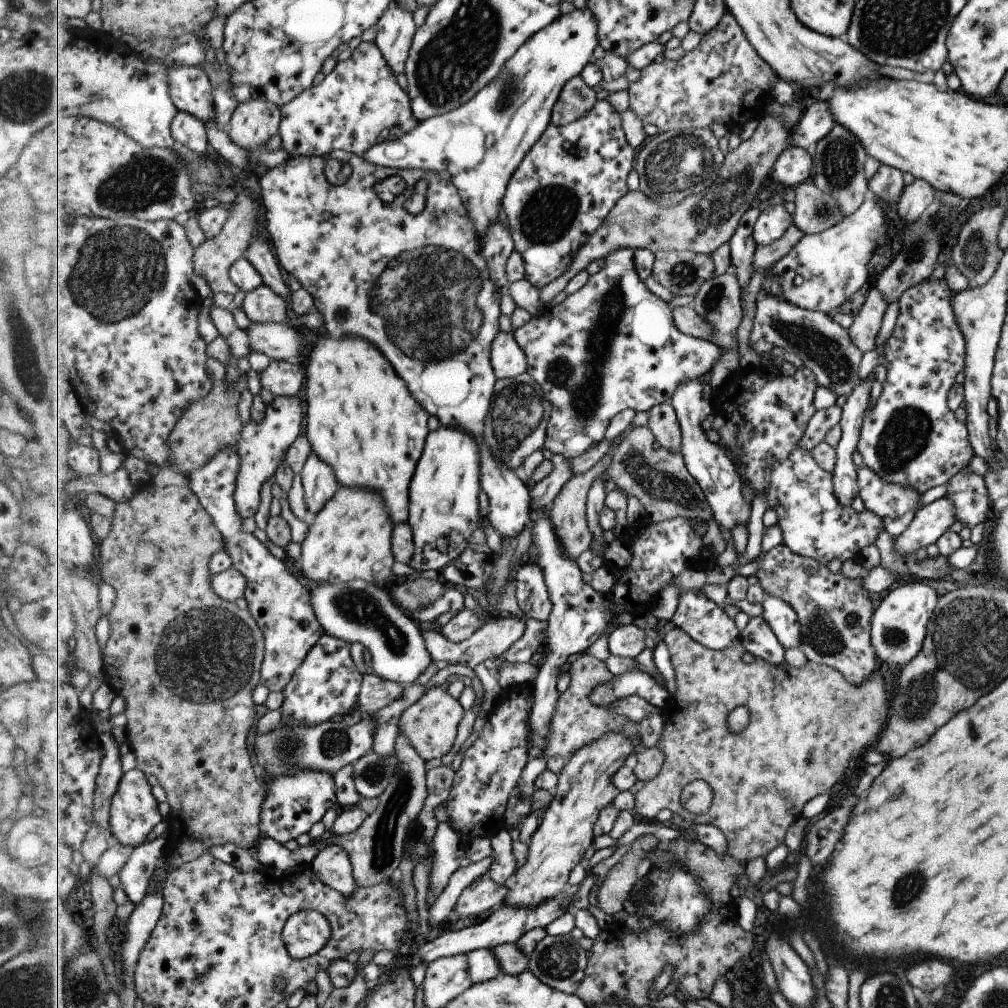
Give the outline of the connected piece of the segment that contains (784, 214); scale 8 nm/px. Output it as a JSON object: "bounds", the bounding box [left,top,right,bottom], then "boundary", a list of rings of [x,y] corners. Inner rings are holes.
{"bounds":[753,206,793,246],"boundary":[[[769,206],[762,212],[753,228],[756,244],[768,246],[778,242],[793,225],[793,216],[785,206]]]}

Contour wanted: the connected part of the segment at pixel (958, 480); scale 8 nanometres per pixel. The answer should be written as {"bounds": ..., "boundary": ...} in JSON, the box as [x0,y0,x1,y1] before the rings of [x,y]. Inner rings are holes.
{"bounds":[945,467,991,529],"boundary":[[[967,467],[957,472],[947,484],[945,499],[949,500],[954,520],[972,529],[983,522],[991,509],[983,477],[967,472]]]}

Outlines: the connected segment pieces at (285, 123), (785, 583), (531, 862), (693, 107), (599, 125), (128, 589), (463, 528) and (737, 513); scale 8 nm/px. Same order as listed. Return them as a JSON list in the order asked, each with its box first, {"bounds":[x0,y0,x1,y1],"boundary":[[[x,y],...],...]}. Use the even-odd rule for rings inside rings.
[{"bounds":[281,42,419,158],"boundary":[[[362,42],[349,59],[337,62],[333,71],[318,86],[305,90],[300,96],[291,100],[291,103],[282,107],[281,146],[287,149],[293,158],[323,157],[337,150],[345,150],[361,157],[377,145],[377,138],[385,128],[398,126],[407,133],[418,124],[419,120],[412,110],[410,94],[399,86],[396,73],[391,69],[378,44]]]},{"bounds":[755,544,876,685],"boundary":[[[781,544],[770,552],[762,552],[757,560],[759,569],[755,573],[762,589],[767,595],[777,595],[785,600],[791,607],[799,612],[802,625],[802,640],[800,647],[808,661],[815,662],[837,670],[850,684],[859,685],[876,670],[876,657],[870,642],[870,621],[873,614],[873,606],[867,590],[862,586],[862,578],[865,576],[862,570],[854,580],[849,580],[839,571],[829,572],[825,565],[818,564],[814,559],[801,557],[793,553],[786,545]]]},{"bounds":[503,733,637,910],"boundary":[[[610,733],[603,739],[578,751],[567,762],[562,774],[558,776],[558,785],[553,790],[553,803],[545,811],[545,814],[543,814],[539,829],[531,838],[527,861],[516,871],[503,906],[514,907],[515,910],[533,909],[538,908],[538,906],[541,907],[548,901],[564,895],[565,890],[569,886],[572,871],[582,863],[587,848],[594,844],[594,839],[596,838],[594,827],[597,820],[599,820],[603,808],[610,806],[620,793],[612,777],[622,767],[632,763],[635,752],[637,752],[637,747],[632,744],[632,741],[626,735],[622,733]]]},{"bounds":[630,12,778,133],"boundary":[[[729,12],[721,23],[707,35],[701,44],[677,62],[665,60],[661,64],[653,62],[641,70],[636,82],[630,84],[630,110],[645,124],[653,124],[660,133],[668,131],[688,131],[711,126],[716,120],[723,122],[729,130],[743,127],[749,120],[761,121],[775,106],[772,88],[778,80],[775,70],[757,53],[741,29],[735,16]]]},{"bounds":[502,99,636,290],"boundary":[[[604,99],[572,124],[551,124],[511,178],[502,207],[525,262],[525,279],[539,290],[568,272],[574,257],[629,193],[627,178],[636,168],[636,150],[625,138],[619,114]]]},{"bounds":[96,484,267,879],"boundary":[[[149,484],[149,486],[143,486],[143,488],[137,488],[137,492],[134,494],[132,499],[128,501],[120,501],[116,504],[116,512],[113,518],[111,518],[112,522],[112,530],[109,532],[109,535],[103,540],[98,542],[98,576],[96,577],[98,581],[102,581],[108,583],[110,586],[113,586],[116,589],[116,602],[113,606],[112,612],[109,615],[110,619],[110,638],[107,641],[105,648],[102,650],[104,657],[104,673],[106,682],[113,686],[118,695],[123,696],[125,700],[127,700],[127,718],[129,718],[129,740],[131,740],[131,749],[135,751],[137,754],[137,758],[139,758],[139,769],[142,772],[145,772],[147,775],[154,775],[158,780],[158,785],[160,785],[164,791],[166,792],[167,802],[170,806],[169,815],[165,818],[165,822],[167,823],[168,828],[168,847],[166,849],[165,856],[163,860],[159,863],[158,868],[156,869],[156,874],[154,875],[155,879],[161,879],[164,875],[170,874],[177,868],[180,868],[183,864],[186,864],[190,861],[195,861],[199,859],[201,856],[209,853],[209,850],[215,846],[223,845],[223,844],[234,844],[237,847],[242,849],[251,848],[251,846],[255,846],[258,844],[259,840],[264,837],[263,828],[262,828],[262,813],[264,812],[263,806],[266,802],[267,788],[259,782],[259,778],[257,778],[257,774],[255,774],[255,768],[253,768],[253,758],[251,758],[251,752],[249,752],[249,732],[251,732],[251,728],[257,722],[257,704],[255,700],[253,700],[253,690],[258,688],[260,681],[262,680],[262,665],[265,660],[266,655],[266,637],[264,636],[262,628],[258,625],[258,621],[255,620],[254,614],[250,612],[250,610],[241,610],[235,602],[230,602],[224,600],[217,592],[214,590],[214,586],[212,585],[212,576],[213,572],[210,568],[211,560],[217,555],[221,550],[224,549],[224,540],[222,539],[222,535],[220,531],[216,528],[214,521],[211,519],[210,513],[202,506],[202,502],[199,501],[198,496],[194,492],[193,489],[185,486],[184,488],[177,488],[177,486],[167,486],[162,489],[159,486],[154,486],[153,484]]]},{"bounds":[408,424,482,572],"boundary":[[[441,424],[426,439],[426,449],[410,485],[408,524],[414,535],[416,552],[409,566],[419,572],[441,572],[459,558],[461,552],[441,552],[437,548],[437,540],[451,532],[463,534],[465,540],[471,538],[471,534],[479,529],[482,492],[482,450],[478,440],[465,429]]]},{"bounds":[671,377,752,531],"boundary":[[[700,377],[681,383],[672,397],[671,404],[675,408],[682,429],[681,454],[689,473],[703,488],[717,525],[728,531],[735,530],[737,526],[745,526],[748,530],[752,518],[752,504],[745,497],[742,476],[732,458],[725,452],[725,448],[721,444],[713,444],[702,428],[705,418],[713,414],[715,395],[715,388],[710,382],[705,382],[704,378]]]}]

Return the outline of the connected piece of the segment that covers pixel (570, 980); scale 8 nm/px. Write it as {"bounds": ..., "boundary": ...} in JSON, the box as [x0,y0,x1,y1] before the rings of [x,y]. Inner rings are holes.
{"bounds":[528,934,588,995],"boundary":[[[571,934],[548,935],[529,956],[528,971],[544,984],[573,995],[585,979],[588,954]]]}

